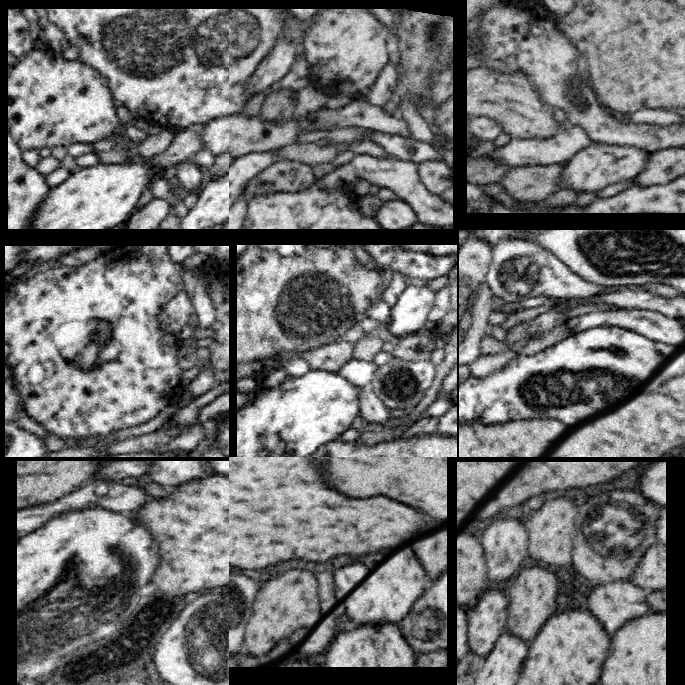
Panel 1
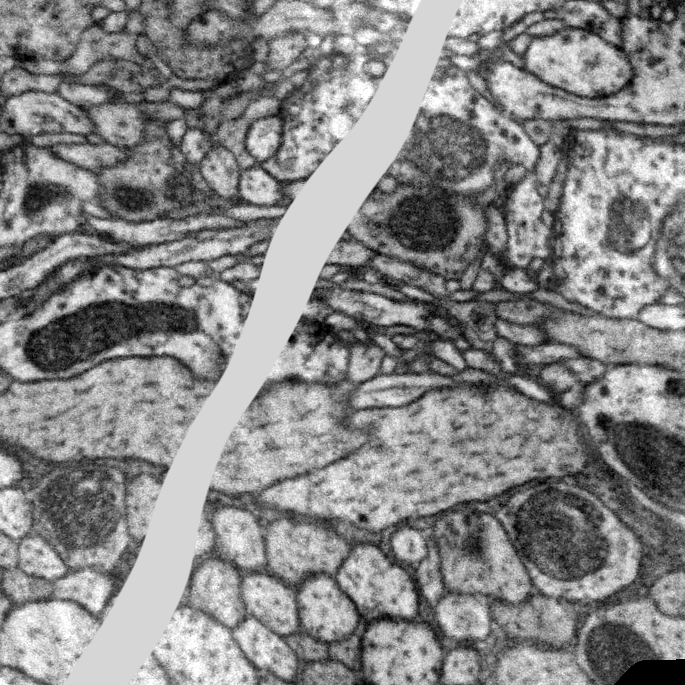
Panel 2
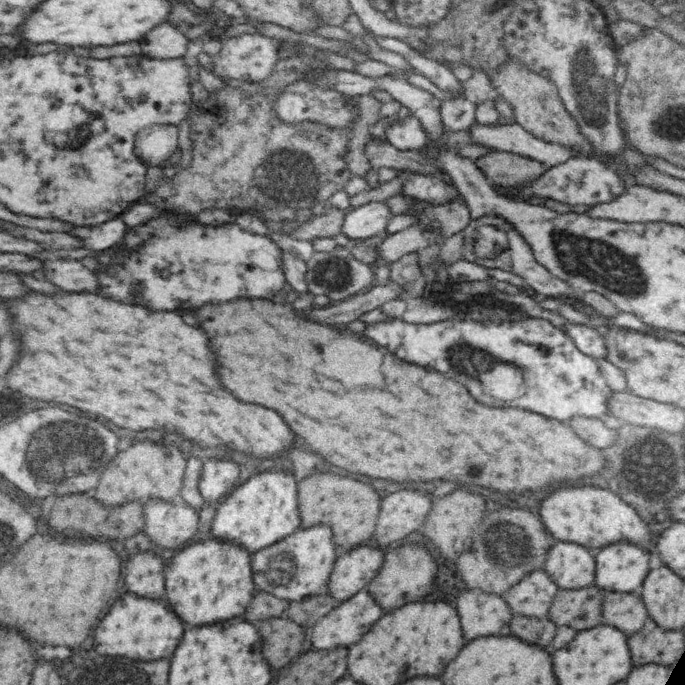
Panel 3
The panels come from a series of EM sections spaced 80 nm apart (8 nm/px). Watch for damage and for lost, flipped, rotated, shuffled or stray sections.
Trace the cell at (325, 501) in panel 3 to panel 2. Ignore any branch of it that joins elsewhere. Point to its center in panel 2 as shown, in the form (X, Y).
(294, 553)

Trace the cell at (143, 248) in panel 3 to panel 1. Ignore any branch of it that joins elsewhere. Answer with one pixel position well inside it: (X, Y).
(281, 427)

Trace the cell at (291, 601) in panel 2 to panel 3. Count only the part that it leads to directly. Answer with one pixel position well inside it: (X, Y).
(353, 572)

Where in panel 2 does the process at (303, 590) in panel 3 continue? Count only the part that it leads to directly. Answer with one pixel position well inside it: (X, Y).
(325, 612)

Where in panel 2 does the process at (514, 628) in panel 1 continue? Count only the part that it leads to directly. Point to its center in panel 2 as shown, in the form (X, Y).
(215, 588)

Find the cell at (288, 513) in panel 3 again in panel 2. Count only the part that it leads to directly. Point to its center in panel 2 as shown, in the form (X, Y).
(377, 587)

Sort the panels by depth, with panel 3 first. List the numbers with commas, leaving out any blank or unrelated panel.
3, 1, 2

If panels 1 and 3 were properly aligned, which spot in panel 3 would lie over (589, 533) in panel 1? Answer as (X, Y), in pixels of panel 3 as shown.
(481, 543)

